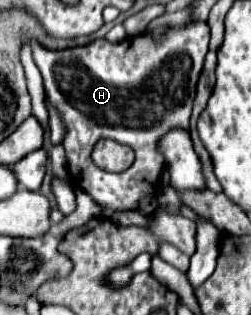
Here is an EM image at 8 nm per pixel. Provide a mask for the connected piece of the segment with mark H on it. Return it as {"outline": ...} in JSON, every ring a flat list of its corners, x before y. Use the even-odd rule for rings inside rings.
{"outline":[[205,21,171,27,157,39,143,33,127,37,121,43,97,39,63,51,45,49,37,41,31,41,33,59,43,75,45,95,67,125,63,147,67,151,69,177,101,205,101,217,111,219,117,211,135,211,145,197,159,195,159,173,165,167,159,141,163,133,175,127,189,131,195,87,207,45,209,25],[101,139,133,147,133,167,125,173,99,171,91,159,91,151]]}

